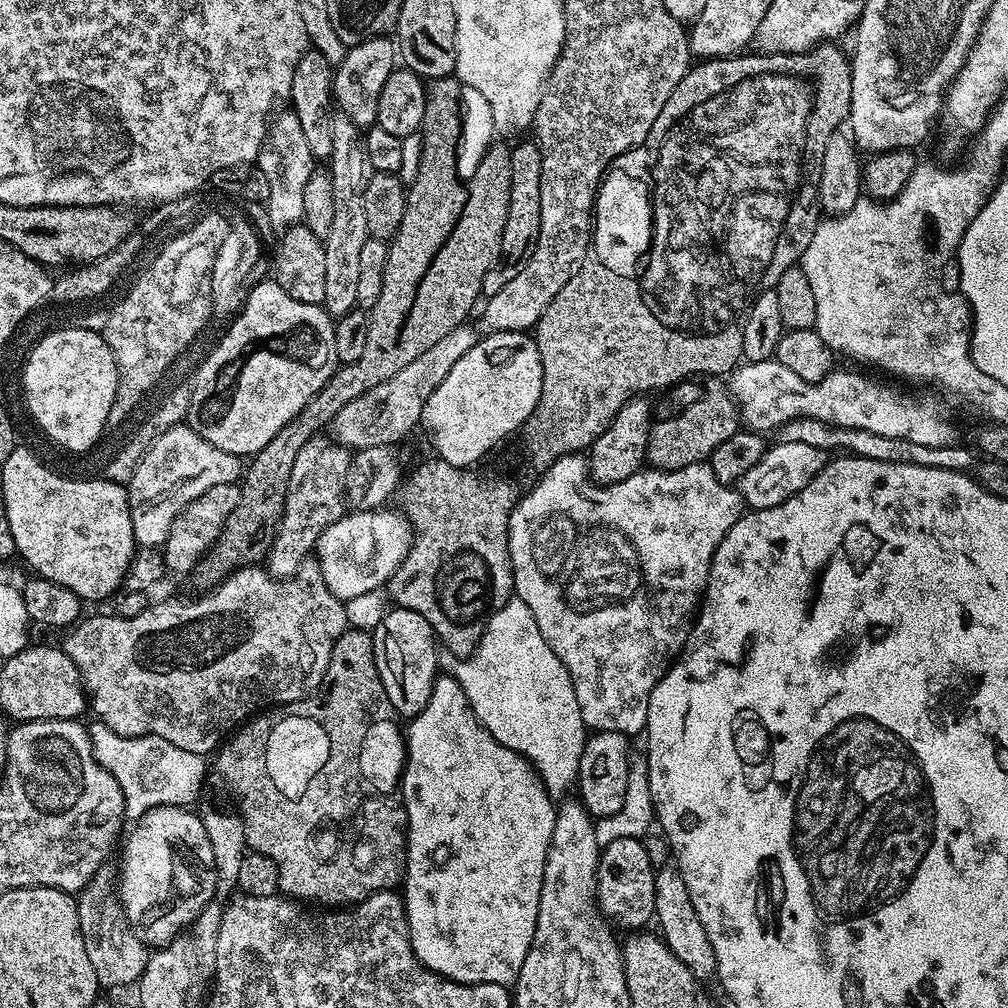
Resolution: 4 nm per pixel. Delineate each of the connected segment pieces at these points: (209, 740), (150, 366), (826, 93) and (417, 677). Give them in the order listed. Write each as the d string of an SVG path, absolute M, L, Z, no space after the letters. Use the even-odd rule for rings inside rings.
M309 558L302 562L302 566L296 571L294 576L284 579L277 578L271 572L260 566L250 568L237 568L232 575L227 576L217 588L205 591L200 594L197 600L164 600L161 604L156 602L149 603L146 610L142 610L142 614L134 614L134 618L122 618L119 614L111 614L112 616L92 616L81 619L67 633L68 636L62 641L64 652L70 658L70 662L74 662L74 666L78 670L81 682L84 683L87 703L90 705L90 712L96 715L95 719L101 724L110 726L110 730L114 730L120 736L157 736L158 738L166 738L166 742L174 742L174 746L178 746L182 750L190 750L191 752L199 752L201 754L212 754L217 751L225 743L229 734L235 733L253 714L259 713L261 710L271 709L273 706L281 704L293 704L304 699L305 696L317 691L320 684L324 681L326 670L330 666L330 654L334 650L334 642L338 642L338 638L343 632L349 631L348 619L346 618L346 610L344 609L344 601L339 600L334 594L330 594L330 590L326 586L326 582L322 578L322 570L316 559ZM244 602L252 602L256 604L256 612L260 614L268 614L274 616L274 632L276 632L276 640L274 644L262 646L268 648L268 652L236 652L228 658L224 658L222 662L218 662L212 668L200 670L200 672L186 672L186 656L192 656L192 648L174 648L174 626L178 624L186 624L192 618L200 618L206 614L214 614L214 612L224 612L224 610L234 610L240 608Z
M212 212L209 216L202 217L193 228L188 228L181 236L174 237L173 240L153 258L152 265L141 274L140 281L125 294L124 301L122 301L121 304L113 306L112 313L108 316L108 321L105 322L104 328L102 327L102 335L116 359L116 369L120 375L120 386L124 389L125 393L141 392L141 389L144 388L147 388L151 393L154 385L157 385L156 382L159 380L160 375L191 346L192 339L194 339L204 327L209 327L210 319L208 317L208 311L212 309L212 271L214 270L215 259L219 256L219 248L225 241L228 230L229 217L227 215L222 214L222 216L219 216L218 213Z
M834 42L817 45L809 52L744 52L727 57L726 72L729 76L743 79L762 74L782 74L783 76L816 77L816 96L812 98L812 111L808 118L809 133L807 149L813 155L820 155L833 132L839 131L848 119L851 91L853 90L852 70L847 55Z
M396 606L385 611L382 622L371 633L371 637L378 674L382 678L382 686L386 686L386 698L390 698L390 706L394 706L397 717L417 716L426 710L426 702L430 702L438 675L438 641L430 622L426 622L426 618L414 610Z

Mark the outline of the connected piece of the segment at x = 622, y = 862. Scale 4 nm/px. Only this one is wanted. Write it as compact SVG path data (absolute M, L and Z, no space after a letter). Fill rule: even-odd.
M618 838L618 842L610 842L600 853L600 865L596 868L596 903L609 921L637 920L637 925L644 926L647 920L653 919L656 911L656 874L652 856L644 849L645 841L634 838Z

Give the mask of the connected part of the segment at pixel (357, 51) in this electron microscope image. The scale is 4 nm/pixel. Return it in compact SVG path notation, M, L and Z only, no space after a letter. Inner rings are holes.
M376 36L361 44L349 47L346 58L335 65L332 77L332 95L337 109L344 111L343 119L349 124L356 124L367 130L376 124L378 118L378 100L382 98L382 88L386 86L386 78L398 67L398 48L391 44L388 36Z

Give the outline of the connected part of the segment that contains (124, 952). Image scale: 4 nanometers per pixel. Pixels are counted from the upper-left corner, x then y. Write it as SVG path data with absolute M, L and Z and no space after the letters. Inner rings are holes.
M105 866L97 870L94 878L79 893L76 900L79 928L82 930L86 954L94 968L95 977L101 989L112 990L116 986L128 986L139 983L142 973L149 969L151 954L147 945L134 934L125 910L118 899L118 880L113 869Z

